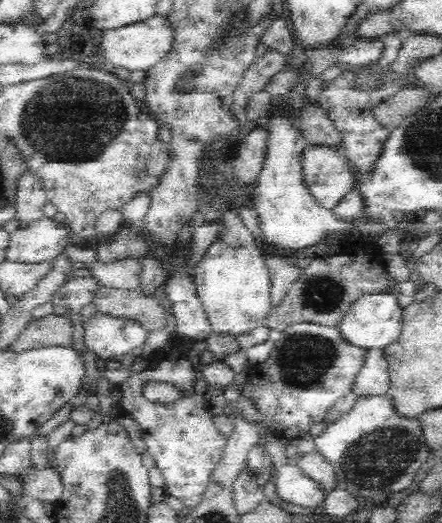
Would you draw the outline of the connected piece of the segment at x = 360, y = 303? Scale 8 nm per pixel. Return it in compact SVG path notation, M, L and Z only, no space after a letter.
M395 290L387 293L364 294L349 305L347 312L335 327L343 340L351 346L367 350L384 349L399 338L402 310L403 308L398 305Z

